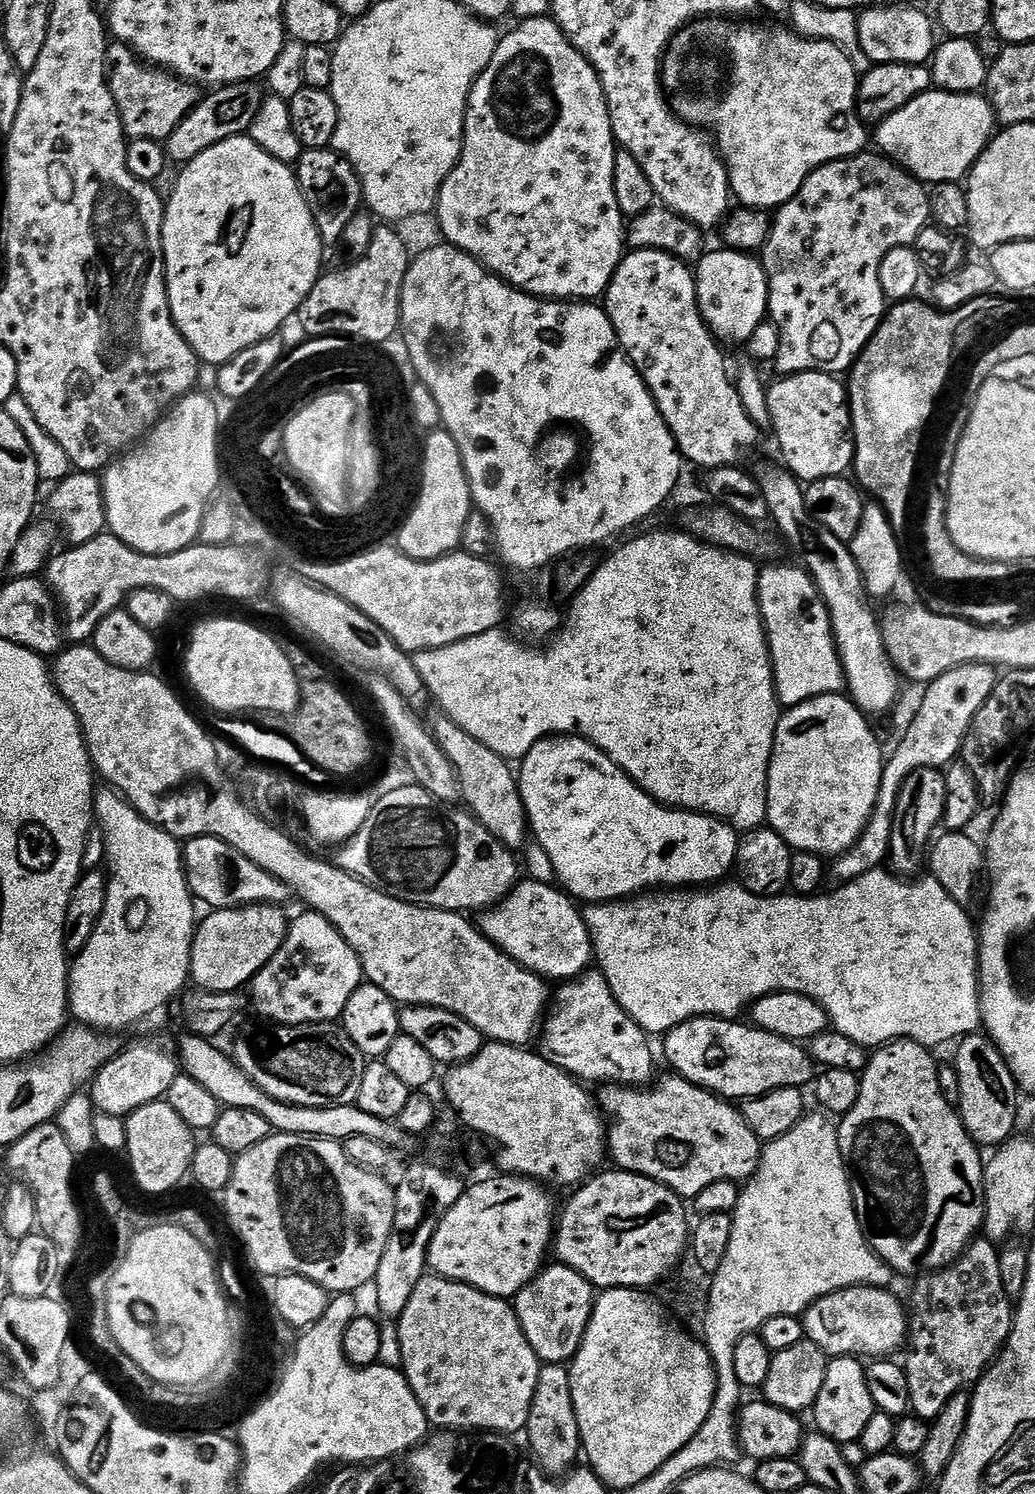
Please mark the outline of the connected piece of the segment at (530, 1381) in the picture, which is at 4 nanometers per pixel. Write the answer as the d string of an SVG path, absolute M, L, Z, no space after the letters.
M425 1274L414 1287L414 1294L395 1328L400 1339L399 1363L403 1374L433 1429L481 1428L484 1434L523 1433L527 1429L534 1394L541 1384L542 1361L536 1357L530 1342L526 1342L515 1307L507 1299L491 1296L445 1276Z

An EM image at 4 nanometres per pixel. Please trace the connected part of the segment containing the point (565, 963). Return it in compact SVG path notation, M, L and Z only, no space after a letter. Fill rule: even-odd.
M524 878L499 904L479 913L478 927L490 943L497 945L500 951L507 954L511 960L518 961L529 972L549 981L552 979L556 980L555 982L567 982L579 976L594 960L588 927L584 925L581 909L576 909L575 906L577 907L573 897L565 894L559 887Z

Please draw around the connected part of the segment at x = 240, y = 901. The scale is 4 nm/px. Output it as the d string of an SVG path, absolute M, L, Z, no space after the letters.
M199 836L183 845L182 855L188 889L201 905L209 904L209 909L243 908L250 904L287 905L288 896L290 897L288 885L243 856L239 848L231 848L229 844L213 836Z

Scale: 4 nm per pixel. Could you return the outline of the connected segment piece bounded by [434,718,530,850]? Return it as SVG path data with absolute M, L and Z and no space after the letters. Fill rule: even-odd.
M440 718L434 727L434 739L440 751L452 765L456 774L458 788L464 791L464 800L469 804L471 815L494 834L510 850L523 849L530 836L528 816L524 813L524 803L520 797L520 786L517 777L510 769L509 761L503 756L494 754L478 738L470 738L466 730L462 730L452 720Z

